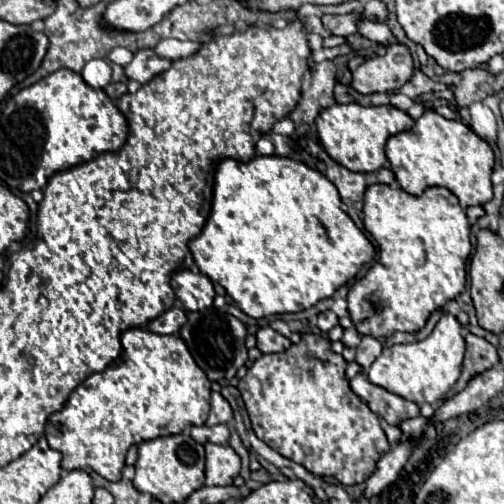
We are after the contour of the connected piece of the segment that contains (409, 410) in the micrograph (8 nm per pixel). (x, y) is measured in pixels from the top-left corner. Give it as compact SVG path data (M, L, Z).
M359 373L351 379L351 389L369 405L373 413L383 417L389 425L399 425L405 419L419 417L419 405L413 401L407 401L395 393L389 393L387 389L381 389L379 385L373 385L365 373Z

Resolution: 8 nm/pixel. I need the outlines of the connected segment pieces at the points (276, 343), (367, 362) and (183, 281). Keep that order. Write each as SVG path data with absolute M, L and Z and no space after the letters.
M263 327L257 331L257 349L261 353L283 353L291 347L291 341L271 327Z
M365 335L365 337L361 339L361 345L357 347L357 359L355 359L355 361L363 367L363 371L367 371L367 369L371 367L371 363L381 355L381 351L383 351L381 341L375 339L375 337Z
M181 269L173 274L170 282L176 298L189 311L201 311L213 305L213 282L201 273Z

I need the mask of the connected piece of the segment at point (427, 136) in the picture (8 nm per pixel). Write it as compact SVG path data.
M427 109L419 119L415 119L409 131L389 137L385 153L401 189L411 195L421 195L425 187L441 185L459 199L463 209L471 205L485 205L493 197L493 149L461 121L449 121Z

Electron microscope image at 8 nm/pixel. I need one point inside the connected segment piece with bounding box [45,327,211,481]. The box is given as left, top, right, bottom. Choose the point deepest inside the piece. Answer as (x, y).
(155, 389)

